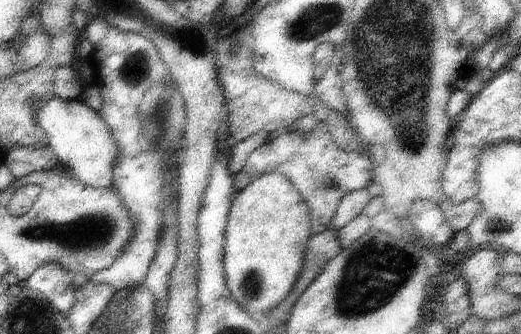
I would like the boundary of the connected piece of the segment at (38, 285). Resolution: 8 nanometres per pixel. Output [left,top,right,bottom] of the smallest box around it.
[24,263,76,315]

